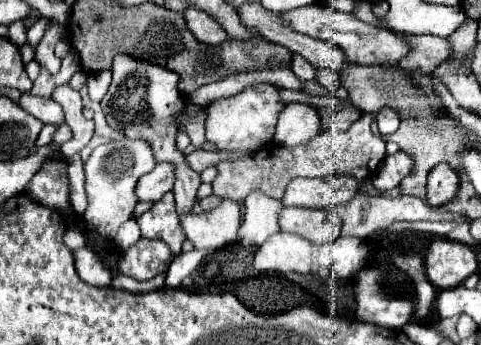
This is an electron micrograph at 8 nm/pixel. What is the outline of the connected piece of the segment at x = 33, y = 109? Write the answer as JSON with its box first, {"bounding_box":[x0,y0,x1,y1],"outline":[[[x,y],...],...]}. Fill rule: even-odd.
{"bounding_box":[19,93,65,125],"outline":[[[23,93],[21,95],[21,101],[19,105],[29,111],[31,115],[35,115],[41,123],[51,123],[51,125],[61,125],[65,121],[65,113],[63,113],[63,107],[59,103],[55,103],[53,99],[35,99],[33,95],[29,93]]]}

